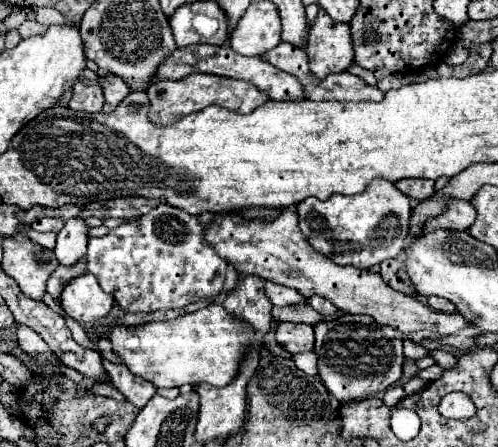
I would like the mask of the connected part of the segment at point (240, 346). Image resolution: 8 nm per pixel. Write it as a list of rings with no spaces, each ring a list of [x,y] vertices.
[[[209,304],[175,320],[147,322],[141,326],[115,324],[109,328],[107,338],[111,340],[113,352],[135,376],[149,380],[159,388],[179,388],[183,384],[195,386],[201,382],[225,386],[235,378],[239,364],[249,350],[247,342],[253,338],[253,328],[233,320],[221,304]]]

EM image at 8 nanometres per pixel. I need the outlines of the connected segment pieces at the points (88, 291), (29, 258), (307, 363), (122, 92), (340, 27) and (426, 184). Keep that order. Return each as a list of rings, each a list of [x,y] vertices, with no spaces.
[[[85,272],[79,278],[73,278],[61,292],[59,304],[67,316],[77,322],[97,322],[109,314],[113,308],[113,296],[101,290],[97,278]]]
[[[15,232],[1,240],[3,262],[1,268],[9,274],[29,298],[41,300],[45,284],[59,266],[55,254],[39,244],[33,244],[25,232]]]
[[[309,352],[309,354],[295,354],[293,356],[293,362],[299,370],[315,376],[317,374],[317,354],[315,352]]]
[[[113,76],[109,82],[103,84],[103,92],[105,92],[105,106],[103,106],[103,112],[113,112],[117,108],[117,104],[121,104],[121,100],[129,94],[129,86]]]
[[[319,10],[319,16],[311,26],[305,52],[309,54],[309,68],[315,74],[315,78],[323,80],[329,74],[345,72],[353,64],[353,40],[351,40],[349,24],[337,24],[327,12]]]
[[[405,178],[395,182],[395,186],[399,192],[403,192],[407,198],[413,198],[413,200],[425,200],[435,192],[433,180],[421,180],[421,178]]]

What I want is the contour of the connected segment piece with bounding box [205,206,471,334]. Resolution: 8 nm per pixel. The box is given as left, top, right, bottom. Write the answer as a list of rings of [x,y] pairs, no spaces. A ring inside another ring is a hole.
[[[295,206],[283,208],[273,222],[245,220],[237,214],[219,212],[215,214],[213,222],[205,228],[205,242],[211,244],[213,250],[223,260],[233,264],[237,274],[243,278],[253,274],[263,280],[271,280],[275,284],[293,288],[305,298],[311,298],[313,294],[325,296],[331,304],[335,304],[343,312],[373,316],[377,324],[391,326],[403,334],[417,330],[451,334],[471,326],[471,322],[465,320],[461,314],[433,312],[427,304],[393,290],[375,272],[359,270],[355,266],[337,266],[333,260],[325,258],[307,242],[307,238],[299,230],[299,216]]]

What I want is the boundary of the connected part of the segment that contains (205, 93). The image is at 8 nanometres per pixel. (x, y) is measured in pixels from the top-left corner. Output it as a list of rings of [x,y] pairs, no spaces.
[[[193,74],[187,76],[185,80],[167,80],[161,84],[151,84],[147,88],[147,96],[149,96],[149,120],[153,124],[163,124],[169,126],[175,120],[193,114],[193,112],[201,112],[207,106],[223,106],[227,110],[235,110],[239,114],[249,114],[253,112],[257,106],[261,106],[263,102],[267,102],[269,98],[265,96],[265,92],[259,92],[257,88],[253,88],[253,84],[249,82],[241,82],[241,80],[233,80],[233,78],[223,78],[223,76],[209,76],[209,74]]]

